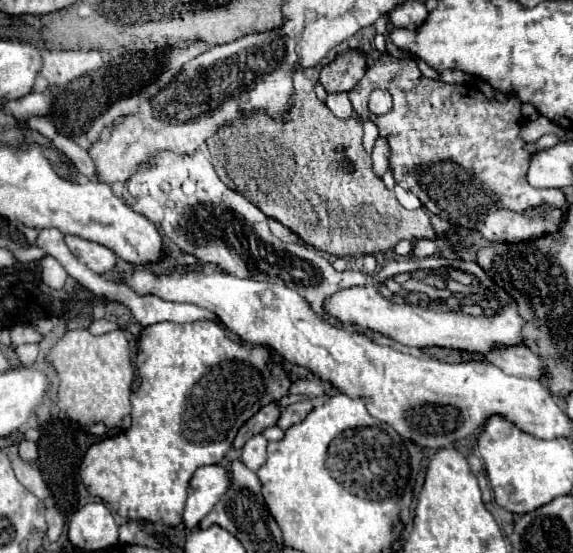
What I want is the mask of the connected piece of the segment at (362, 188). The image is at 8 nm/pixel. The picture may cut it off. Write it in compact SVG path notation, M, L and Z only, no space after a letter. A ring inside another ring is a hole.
M295 72L295 98L293 98L293 112L289 112L289 122L277 124L267 116L253 114L245 122L237 120L237 124L221 128L217 136L207 140L207 148L213 158L217 176L225 186L245 196L265 216L287 226L291 232L299 236L303 244L313 246L321 252L333 256L375 254L393 248L399 240L437 238L425 208L419 210L403 208L395 192L387 190L383 180L373 174L371 156L363 150L361 136L363 126L359 118L355 116L349 120L335 118L329 112L329 108L317 100L313 86L303 76L303 72ZM341 158L347 160L349 166L353 166L353 170L343 166Z

